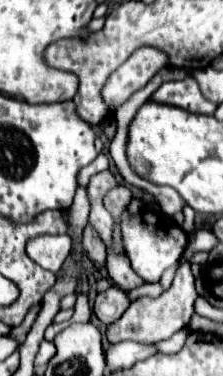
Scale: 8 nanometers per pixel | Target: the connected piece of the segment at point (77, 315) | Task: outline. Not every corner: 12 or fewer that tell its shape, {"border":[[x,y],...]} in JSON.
{"border":[[75,292],[75,312],[65,322],[89,322],[91,308],[87,294]]}

